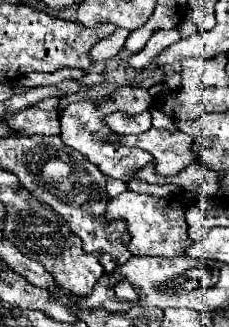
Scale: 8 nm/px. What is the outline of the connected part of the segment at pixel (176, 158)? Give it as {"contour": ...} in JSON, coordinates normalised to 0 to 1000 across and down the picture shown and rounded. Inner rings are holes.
{"contour":[[[659,388],[651,401],[607,413],[502,413],[502,425],[555,450],[651,462],[677,486],[694,535],[773,535],[852,480],[852,468],[834,462],[843,425],[790,401],[729,407]]]}

